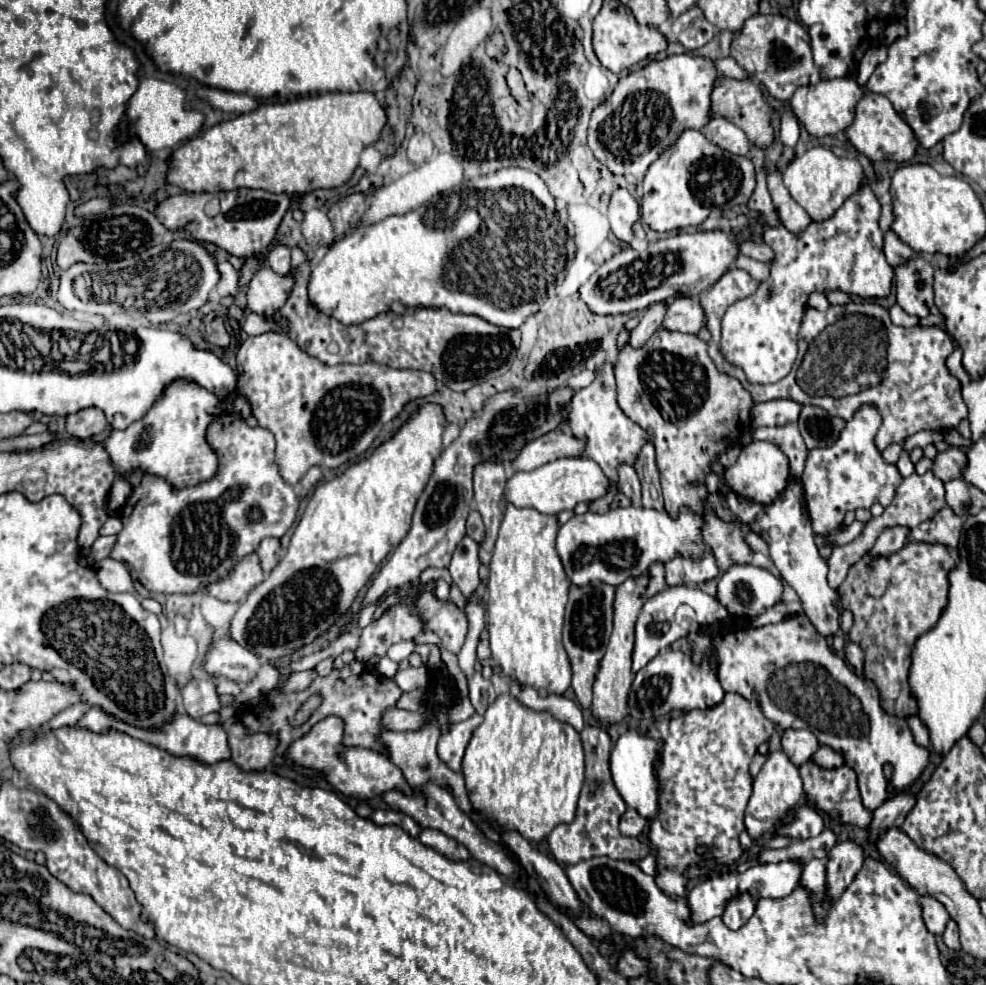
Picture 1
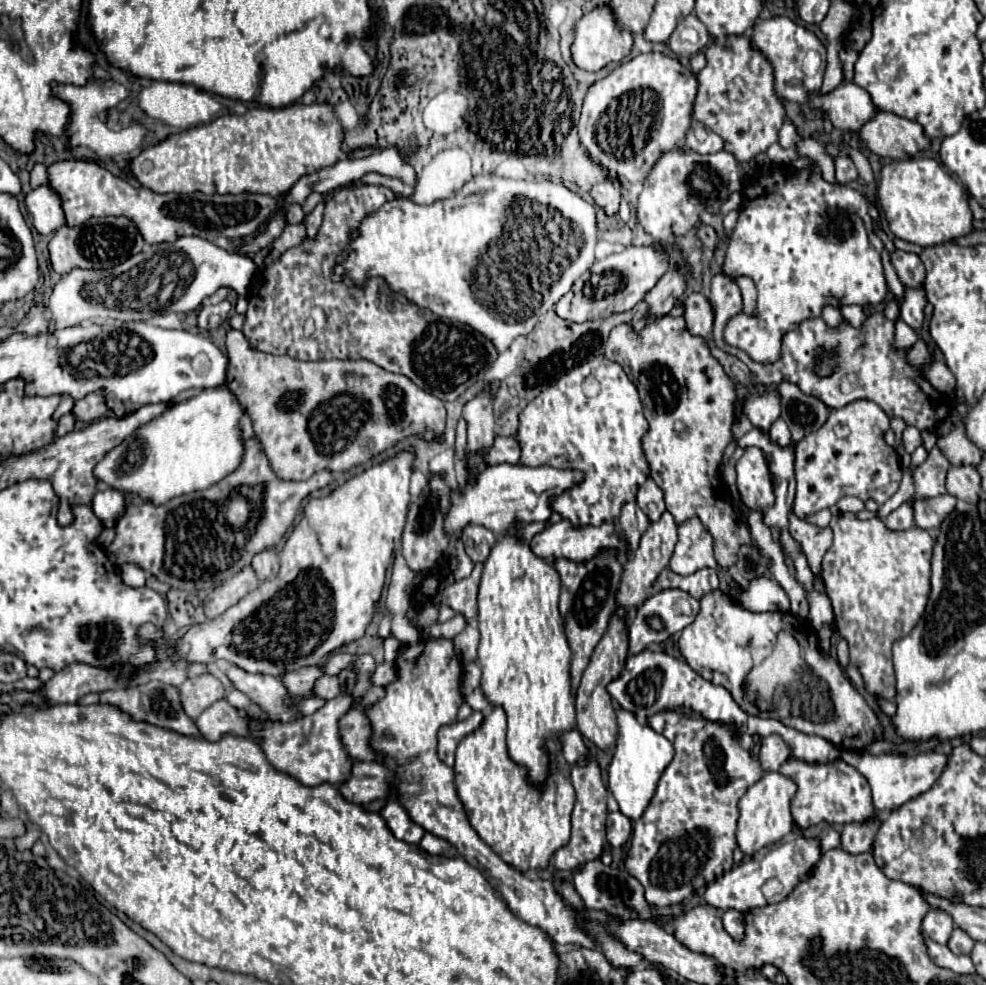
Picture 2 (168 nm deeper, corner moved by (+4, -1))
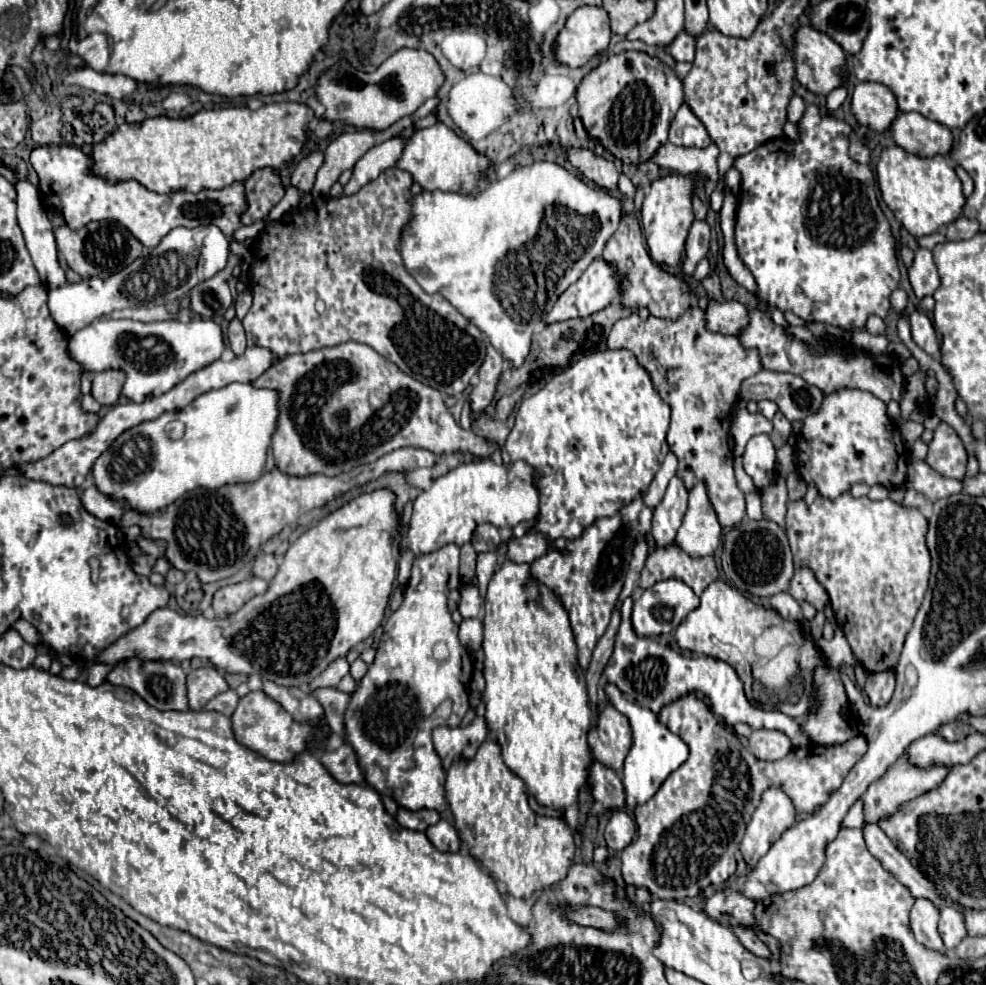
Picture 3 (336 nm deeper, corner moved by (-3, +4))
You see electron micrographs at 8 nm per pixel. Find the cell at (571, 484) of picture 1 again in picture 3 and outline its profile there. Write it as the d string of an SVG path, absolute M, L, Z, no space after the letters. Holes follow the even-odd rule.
M478 461L462 463L446 475L434 479L428 491L414 499L414 511L406 535L402 535L400 551L412 551L414 557L432 553L448 543L462 547L468 543L478 523L492 523L496 527L514 527L522 521L532 521L538 515L538 489L532 485L534 469L516 461L510 469L502 463Z

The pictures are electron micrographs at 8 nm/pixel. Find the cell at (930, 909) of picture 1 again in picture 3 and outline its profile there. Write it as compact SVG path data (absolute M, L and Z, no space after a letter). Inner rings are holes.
M940 909L940 923L938 933L948 951L956 949L960 941L968 935L964 929L964 917L960 917L958 909Z

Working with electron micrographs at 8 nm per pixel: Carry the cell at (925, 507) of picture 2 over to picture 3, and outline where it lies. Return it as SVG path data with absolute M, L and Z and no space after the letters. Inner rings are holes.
M910 461L904 485L908 489L922 491L928 501L938 501L962 491L962 481L952 477L940 477L940 473L936 473L926 461Z

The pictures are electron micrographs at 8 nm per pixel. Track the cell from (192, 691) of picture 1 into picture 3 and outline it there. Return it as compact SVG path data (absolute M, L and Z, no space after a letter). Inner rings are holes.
M198 667L186 679L188 705L192 711L202 711L212 697L226 689L228 683L224 681L224 675L216 667Z

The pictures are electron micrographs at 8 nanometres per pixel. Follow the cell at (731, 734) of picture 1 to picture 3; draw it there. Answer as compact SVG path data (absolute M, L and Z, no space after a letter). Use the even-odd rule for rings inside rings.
M694 693L680 697L678 701L663 707L658 718L688 745L690 757L680 769L676 769L664 781L664 785L650 801L634 809L638 835L622 851L620 861L622 861L622 877L626 883L646 887L660 899L696 897L706 887L720 889L724 881L730 875L734 875L736 871L734 853L738 851L746 825L750 823L750 817L758 807L760 797L766 789L780 787L792 799L800 817L810 815L816 811L816 807L828 801L828 797L842 785L848 771L866 753L866 739L862 735L856 735L852 737L852 741L846 741L844 745L796 747L788 753L786 761L760 761L760 759L754 761L754 755L748 749L744 749L736 733L724 721L716 719L710 707Z

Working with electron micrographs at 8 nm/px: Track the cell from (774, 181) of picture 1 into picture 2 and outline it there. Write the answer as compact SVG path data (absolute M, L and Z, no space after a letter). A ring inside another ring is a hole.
M785 120L783 128L779 130L779 146L781 148L791 148L791 146L797 144L797 140L799 140L799 136L797 136L795 126L789 120Z

